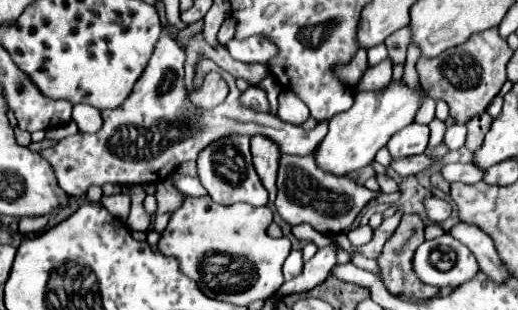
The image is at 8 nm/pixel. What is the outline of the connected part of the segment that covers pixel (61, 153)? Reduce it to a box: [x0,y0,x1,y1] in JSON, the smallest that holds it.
[41,32,327,196]

